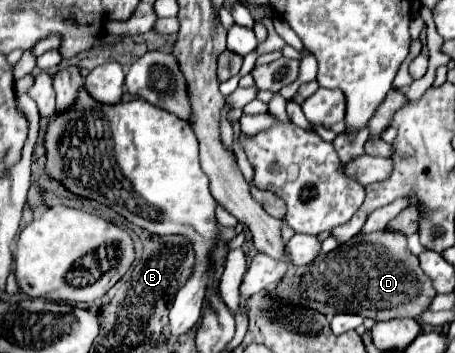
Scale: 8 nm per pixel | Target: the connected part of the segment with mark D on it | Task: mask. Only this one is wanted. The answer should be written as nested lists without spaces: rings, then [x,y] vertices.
[[[379,230],[371,234],[357,234],[349,242],[341,244],[329,254],[319,254],[313,264],[297,266],[289,274],[289,284],[271,292],[271,298],[289,300],[291,304],[301,304],[305,308],[319,310],[327,318],[339,312],[353,312],[373,320],[391,320],[391,318],[419,318],[437,296],[431,278],[421,270],[417,256],[407,248],[407,236],[393,230]]]

